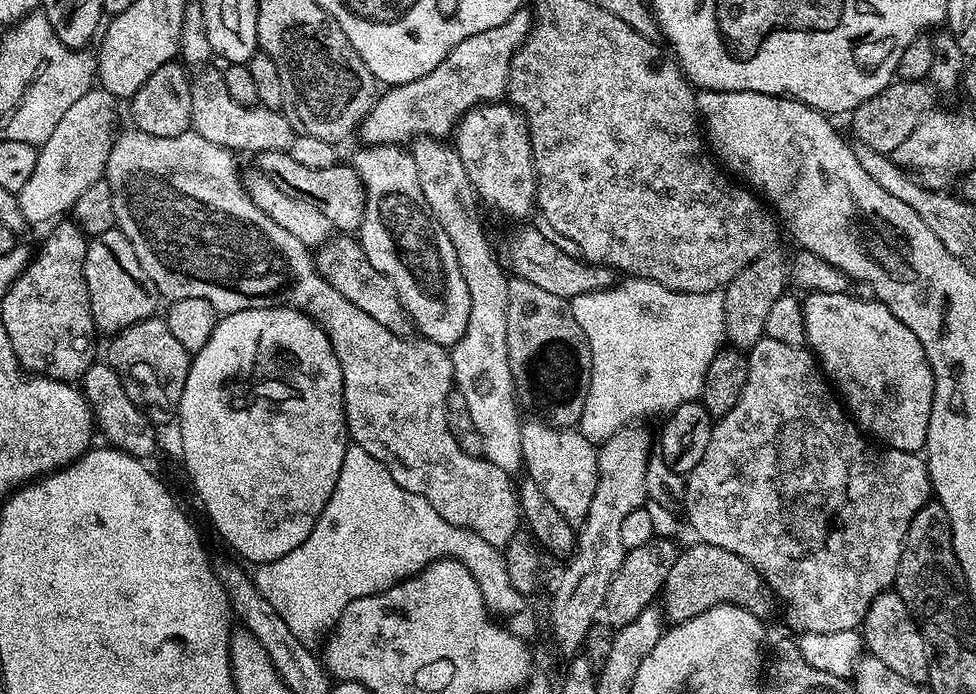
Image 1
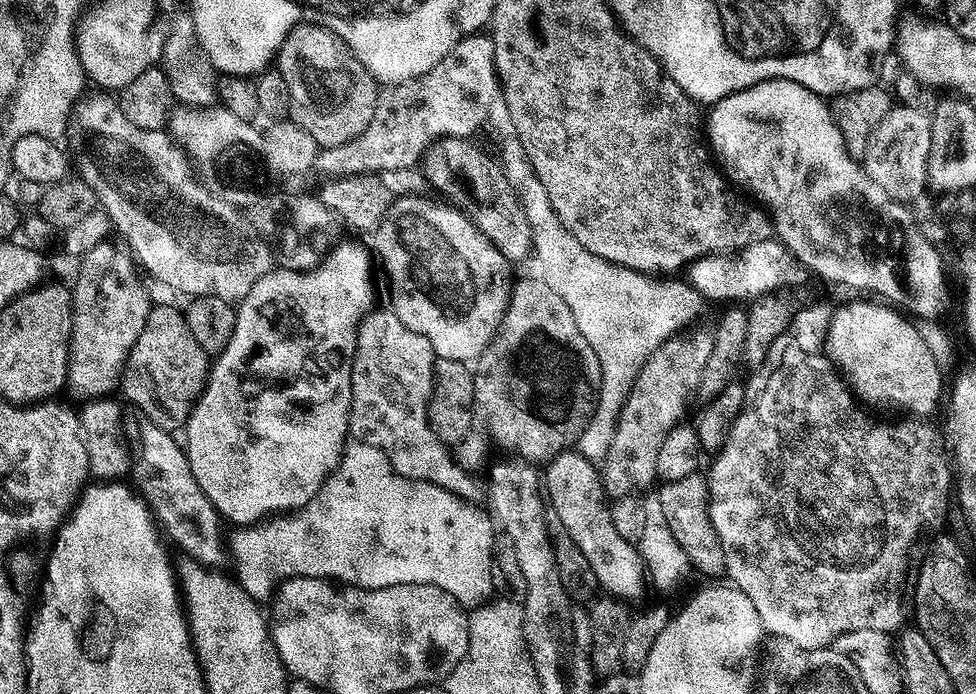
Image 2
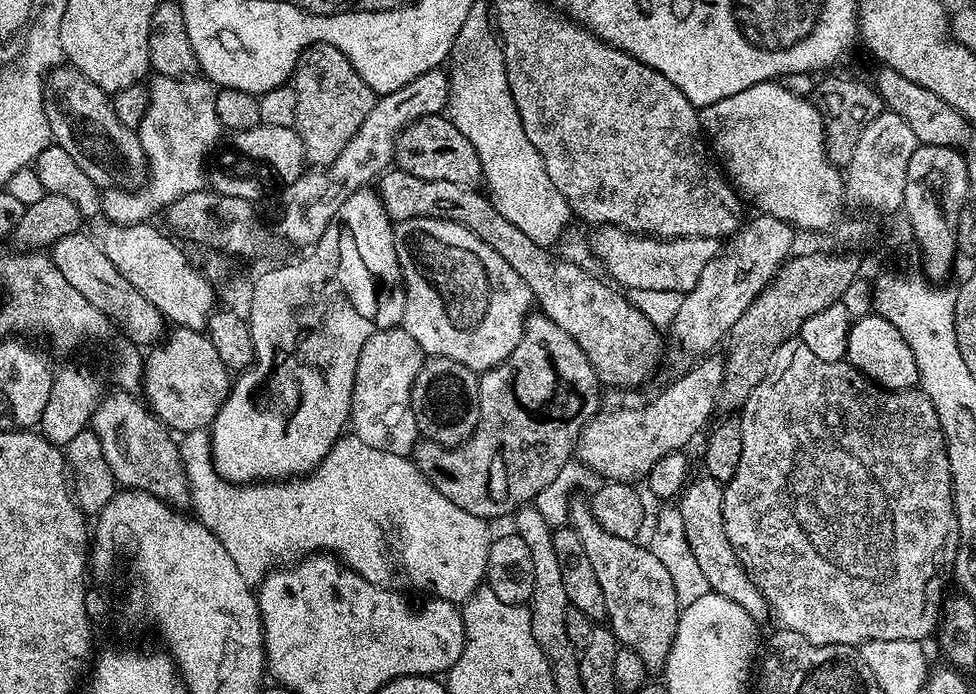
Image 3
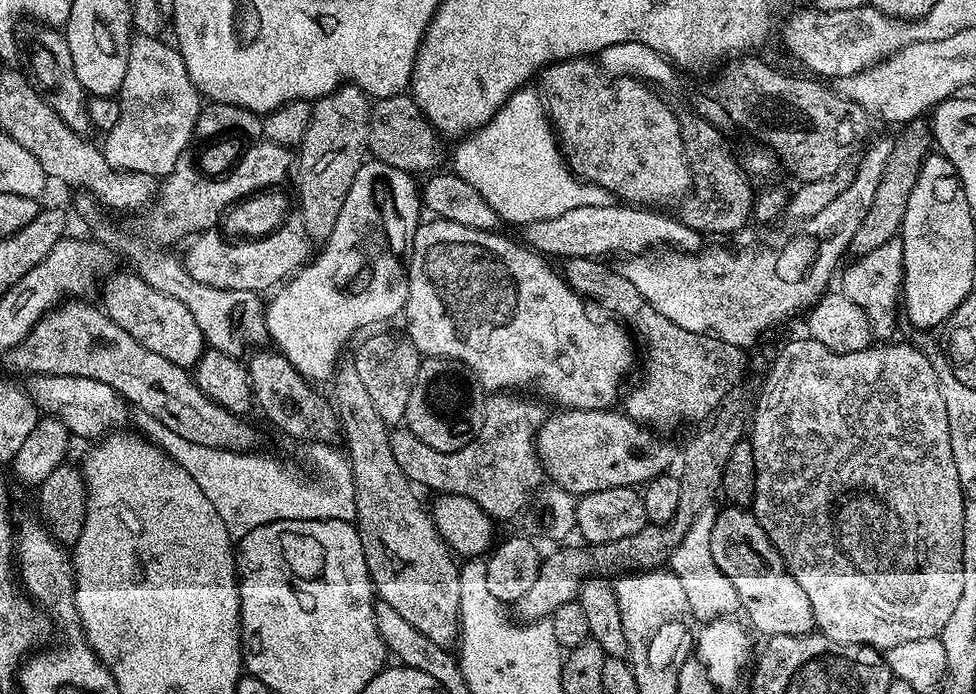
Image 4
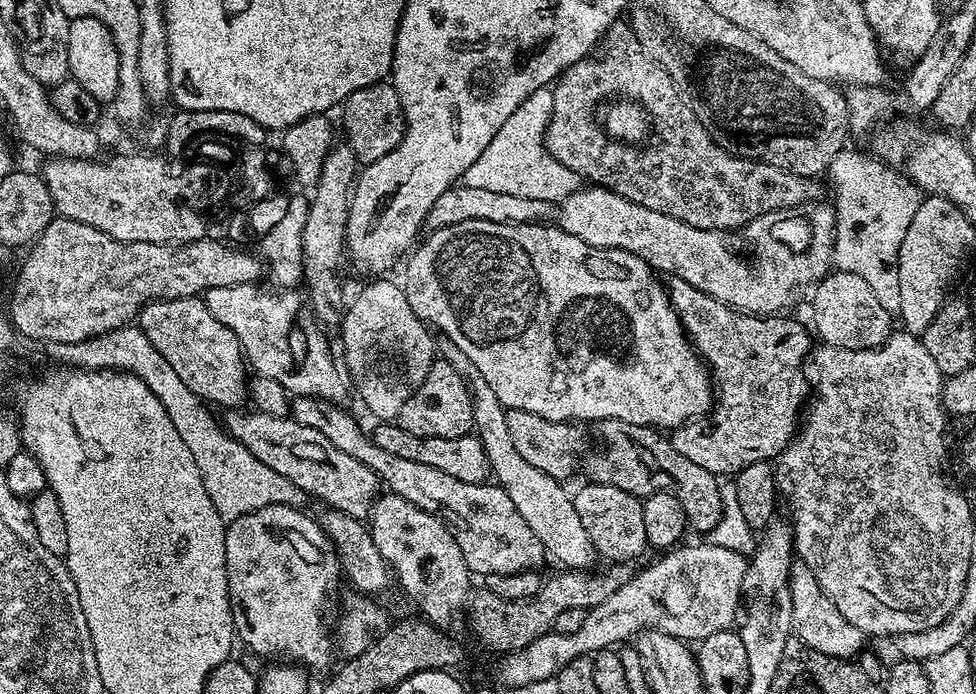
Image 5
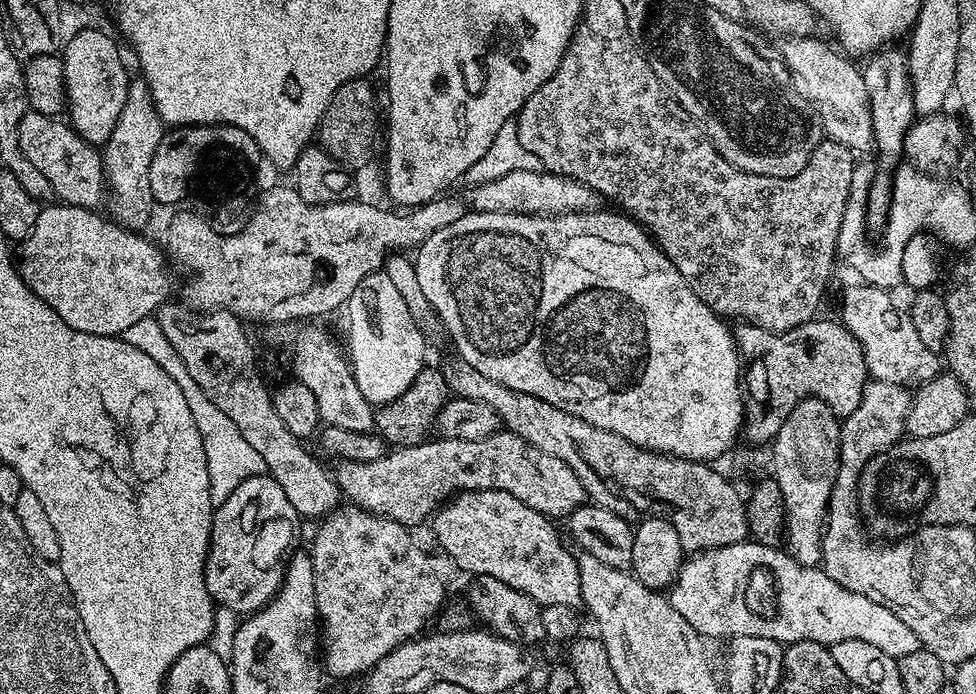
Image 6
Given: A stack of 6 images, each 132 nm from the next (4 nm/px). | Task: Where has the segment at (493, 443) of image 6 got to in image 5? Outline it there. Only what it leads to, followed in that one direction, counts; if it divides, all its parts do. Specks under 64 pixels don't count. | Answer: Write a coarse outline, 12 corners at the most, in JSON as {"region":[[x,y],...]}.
{"region":[[255,410],[222,427],[307,497],[367,521],[382,484],[318,430]]}

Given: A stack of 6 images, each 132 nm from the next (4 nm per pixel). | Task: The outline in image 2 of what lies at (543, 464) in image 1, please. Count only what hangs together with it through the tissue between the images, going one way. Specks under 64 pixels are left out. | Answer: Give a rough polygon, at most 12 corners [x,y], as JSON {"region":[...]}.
{"region":[[577,450],[547,461],[551,511],[609,597],[633,602],[646,569],[614,530],[602,472]]}

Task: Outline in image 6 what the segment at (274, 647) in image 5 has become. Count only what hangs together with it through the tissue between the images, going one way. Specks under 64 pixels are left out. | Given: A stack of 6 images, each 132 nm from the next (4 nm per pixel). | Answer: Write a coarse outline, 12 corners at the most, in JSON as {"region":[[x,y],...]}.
{"region":[[267,474],[215,505],[204,563],[219,607],[259,612],[298,517]]}

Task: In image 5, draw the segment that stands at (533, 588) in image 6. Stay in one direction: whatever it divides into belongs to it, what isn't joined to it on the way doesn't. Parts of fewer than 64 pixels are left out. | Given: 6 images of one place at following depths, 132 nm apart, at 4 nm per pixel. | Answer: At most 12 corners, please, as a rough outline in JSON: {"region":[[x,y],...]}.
{"region":[[298,396],[291,419],[439,516],[469,573],[543,569],[495,482],[386,454],[341,405]]}

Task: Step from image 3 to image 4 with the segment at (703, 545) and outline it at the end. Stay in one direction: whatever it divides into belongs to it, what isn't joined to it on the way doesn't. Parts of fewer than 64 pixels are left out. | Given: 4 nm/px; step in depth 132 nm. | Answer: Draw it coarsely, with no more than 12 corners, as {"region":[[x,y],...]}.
{"region":[[724,506],[710,554],[761,637],[806,636],[806,590],[744,506]]}

